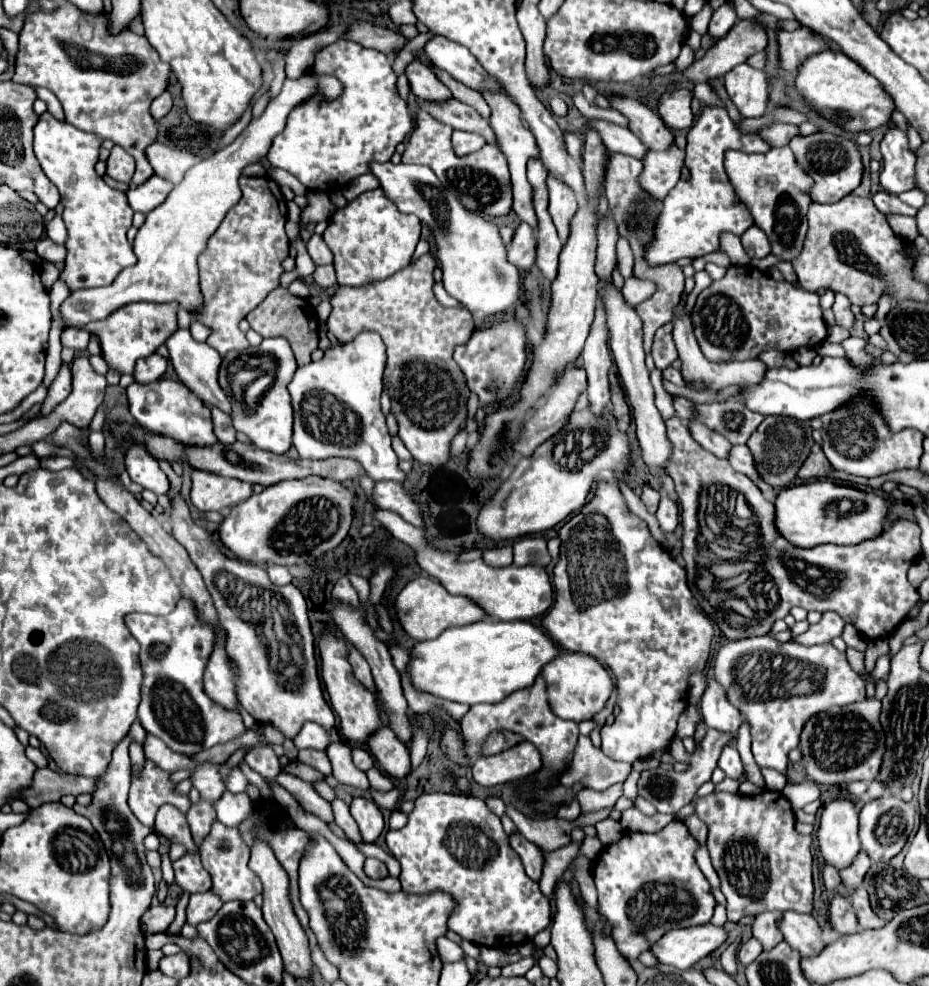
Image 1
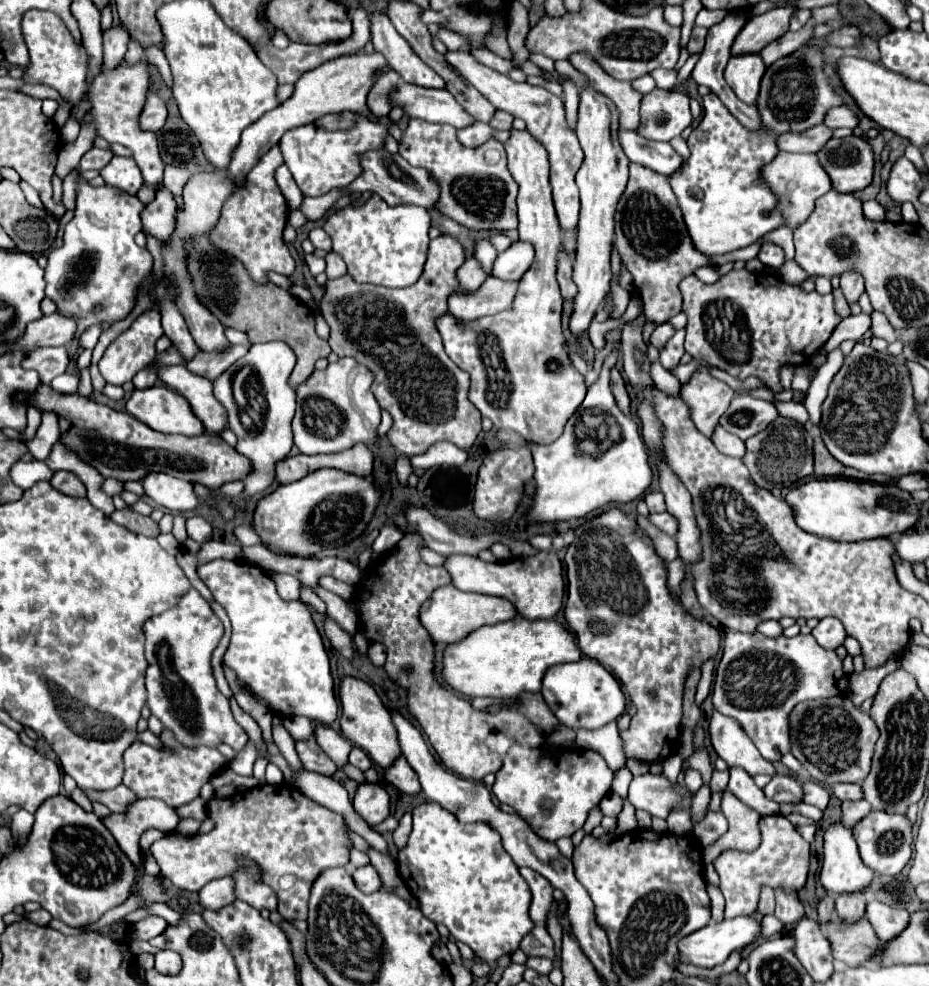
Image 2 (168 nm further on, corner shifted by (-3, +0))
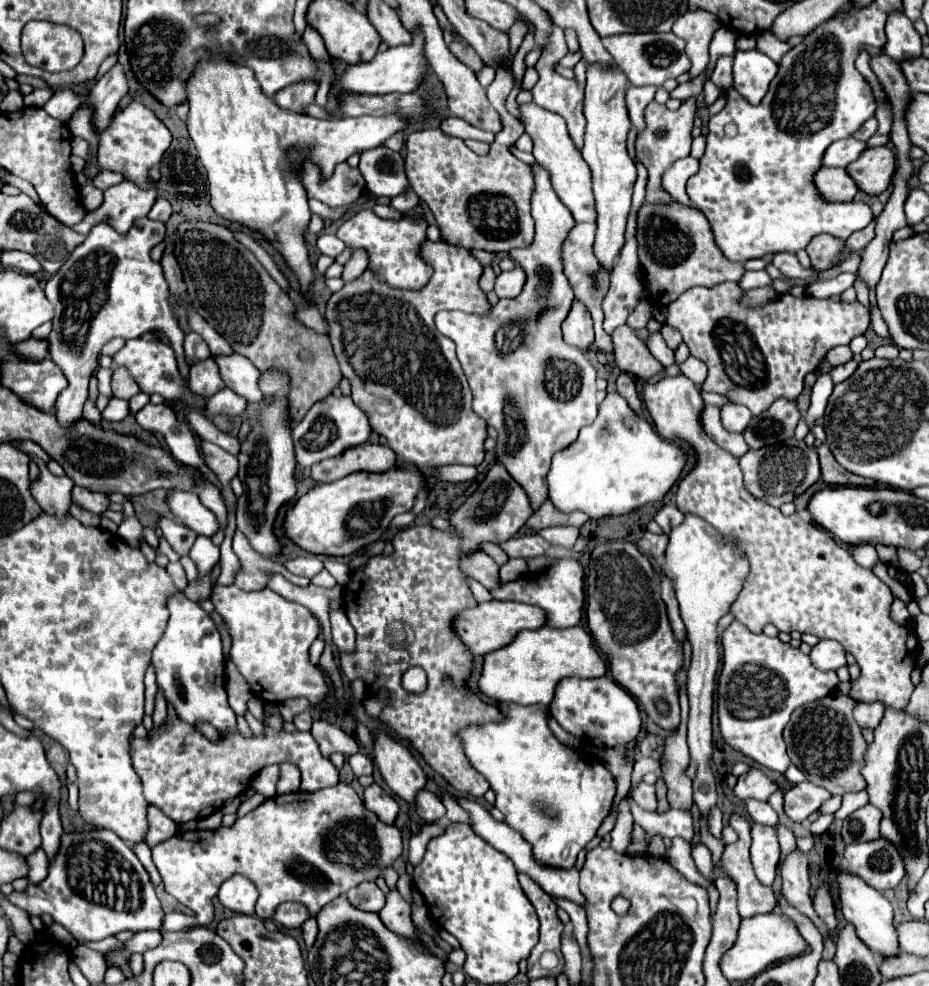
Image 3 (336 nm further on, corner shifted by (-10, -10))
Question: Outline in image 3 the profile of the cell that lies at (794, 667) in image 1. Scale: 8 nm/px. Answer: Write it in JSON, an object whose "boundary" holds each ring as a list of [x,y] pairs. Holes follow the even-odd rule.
{"boundary":[[[736,620],[724,630],[722,648],[724,666],[718,680],[718,718],[724,740],[756,764],[786,772],[790,760],[782,738],[784,726],[796,708],[836,692],[840,684],[836,672],[820,672],[800,648],[792,648],[780,638],[754,634]]]}

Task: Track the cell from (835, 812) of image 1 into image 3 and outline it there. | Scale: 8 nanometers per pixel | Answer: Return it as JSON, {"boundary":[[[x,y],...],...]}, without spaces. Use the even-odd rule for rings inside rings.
{"boundary":[[[840,870],[836,874],[836,884],[838,884],[842,914],[850,924],[854,924],[856,934],[862,938],[862,942],[866,942],[878,954],[878,958],[896,956],[898,942],[896,942],[896,930],[894,930],[894,920],[892,920],[892,906],[884,898],[884,894],[880,890],[872,888],[870,884],[864,884],[864,880],[860,880],[860,876],[852,876],[846,870]]]}

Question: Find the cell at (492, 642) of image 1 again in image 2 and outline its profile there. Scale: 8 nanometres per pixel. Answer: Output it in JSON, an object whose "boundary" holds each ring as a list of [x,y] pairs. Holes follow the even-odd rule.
{"boundary":[[[517,616],[503,624],[483,626],[469,638],[451,644],[443,654],[443,676],[463,696],[509,698],[523,692],[539,692],[547,668],[583,658],[575,636],[557,620],[527,620]]]}

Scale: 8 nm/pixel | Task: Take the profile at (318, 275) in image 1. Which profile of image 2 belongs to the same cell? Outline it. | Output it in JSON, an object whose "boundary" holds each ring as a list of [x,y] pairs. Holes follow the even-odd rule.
{"boundary":[[[329,252],[325,260],[327,260],[327,270],[325,270],[327,278],[339,278],[339,276],[347,274],[347,266],[345,266],[345,262],[343,262],[343,258],[339,254]]]}

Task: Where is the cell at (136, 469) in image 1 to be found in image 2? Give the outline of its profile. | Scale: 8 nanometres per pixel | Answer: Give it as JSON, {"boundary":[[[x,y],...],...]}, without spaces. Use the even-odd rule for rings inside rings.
{"boundary":[[[147,474],[143,480],[145,494],[159,506],[175,514],[185,514],[197,508],[199,500],[193,492],[193,484],[169,478],[167,474]]]}

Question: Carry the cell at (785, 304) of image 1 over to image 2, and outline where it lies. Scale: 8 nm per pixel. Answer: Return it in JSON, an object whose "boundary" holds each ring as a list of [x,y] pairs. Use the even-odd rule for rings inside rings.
{"boundary":[[[731,270],[715,284],[705,284],[697,276],[689,276],[679,284],[683,294],[683,308],[681,312],[687,314],[687,336],[685,336],[685,350],[697,358],[707,360],[709,364],[725,370],[727,374],[745,380],[749,376],[759,378],[767,388],[773,392],[781,392],[783,386],[779,382],[779,370],[783,366],[799,366],[809,362],[803,352],[811,346],[811,356],[823,348],[829,340],[841,316],[835,312],[833,296],[831,294],[817,294],[805,292],[799,286],[791,286],[779,280],[779,276],[765,274],[765,272],[747,272],[747,270]]]}

